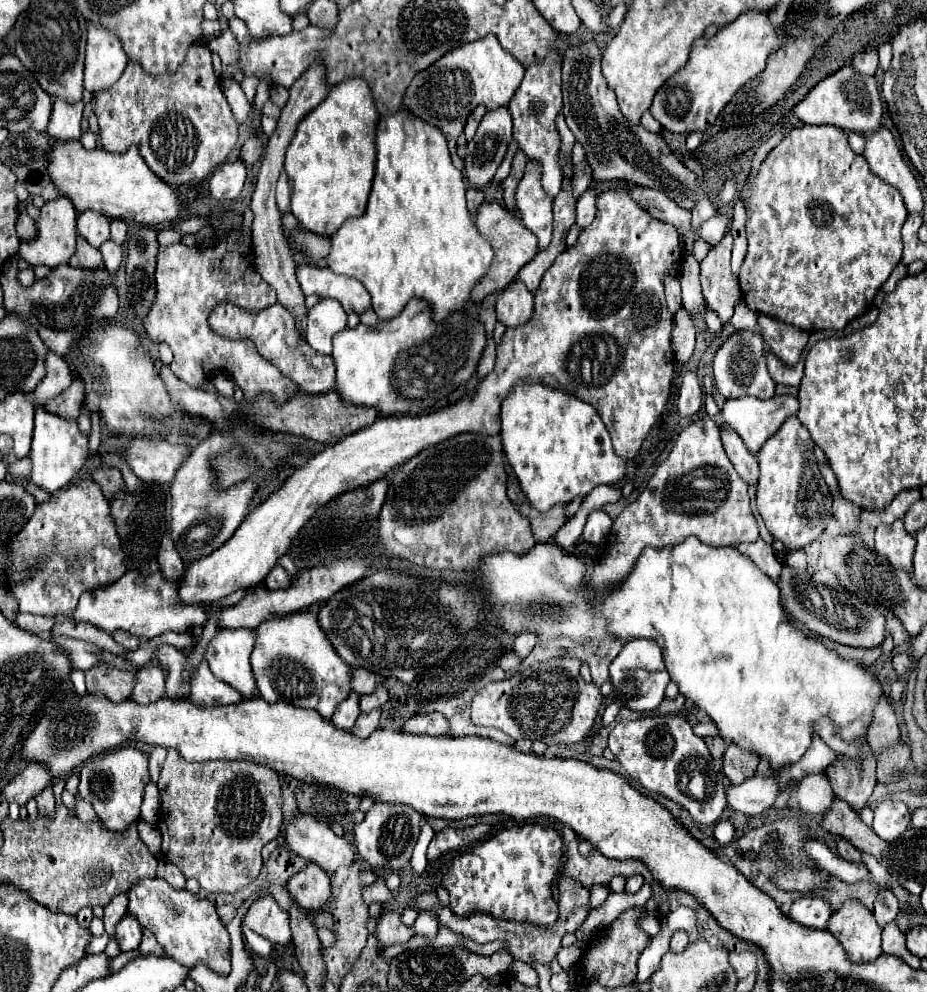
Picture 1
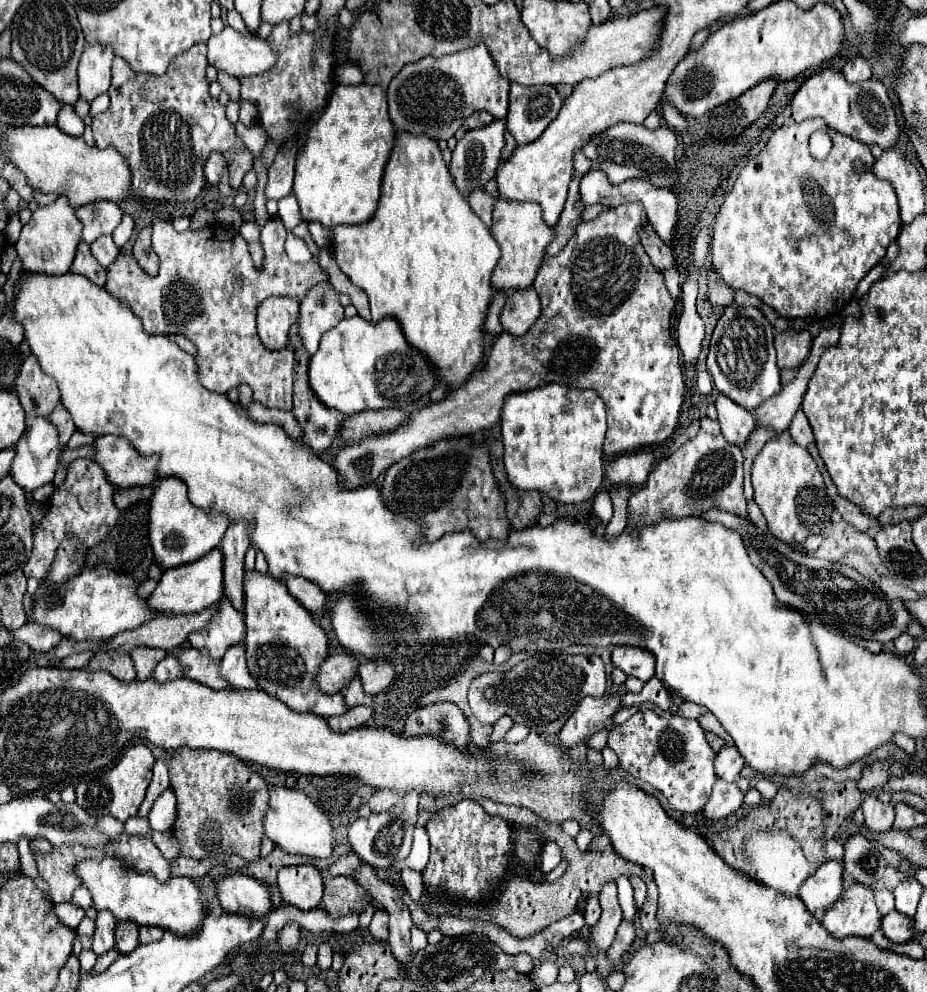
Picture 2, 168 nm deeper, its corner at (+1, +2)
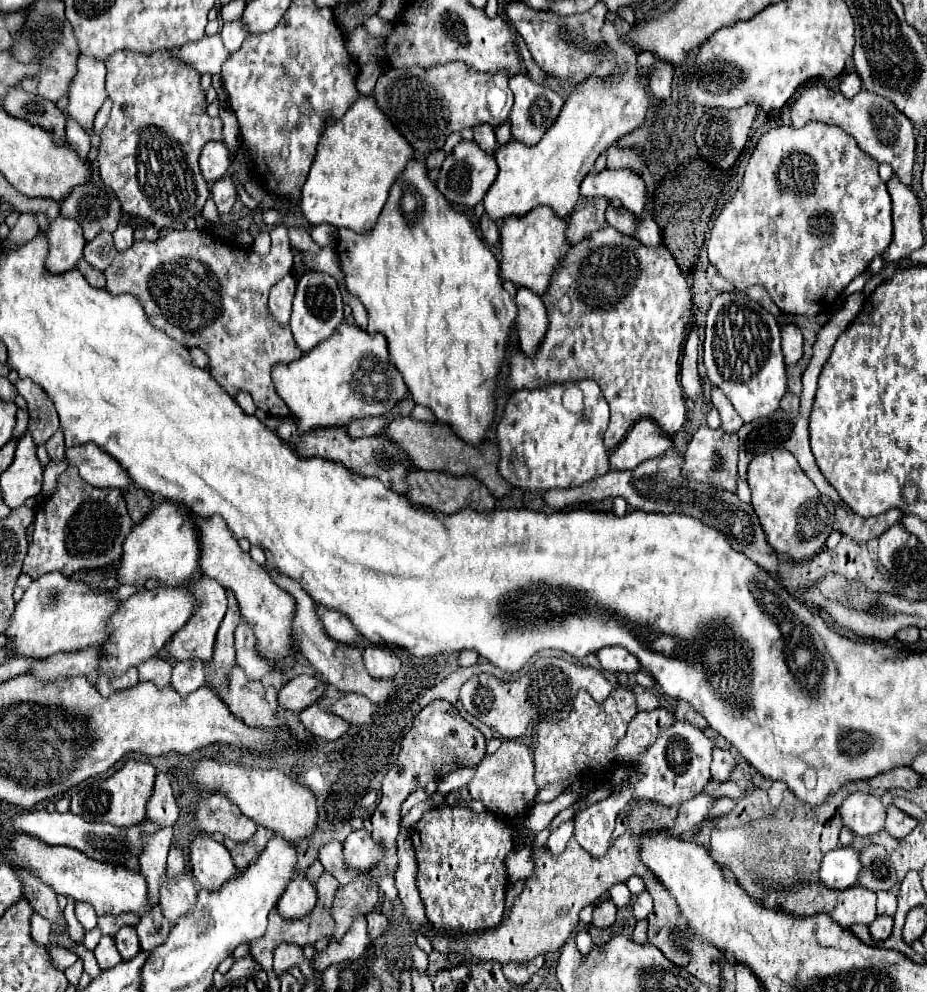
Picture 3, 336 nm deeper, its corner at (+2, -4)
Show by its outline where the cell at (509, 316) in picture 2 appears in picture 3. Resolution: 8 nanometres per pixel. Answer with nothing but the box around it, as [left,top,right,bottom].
[517,288,547,356]

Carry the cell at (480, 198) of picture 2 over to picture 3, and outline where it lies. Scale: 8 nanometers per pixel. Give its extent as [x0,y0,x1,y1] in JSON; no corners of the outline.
[479,214,499,244]

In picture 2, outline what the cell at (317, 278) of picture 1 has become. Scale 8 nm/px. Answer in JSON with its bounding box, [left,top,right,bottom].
[106,218,328,410]

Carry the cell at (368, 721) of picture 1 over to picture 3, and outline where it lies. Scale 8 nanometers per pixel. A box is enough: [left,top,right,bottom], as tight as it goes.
[299,704,349,740]

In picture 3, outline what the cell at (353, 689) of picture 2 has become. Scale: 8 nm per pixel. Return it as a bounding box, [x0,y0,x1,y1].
[265,562,395,704]

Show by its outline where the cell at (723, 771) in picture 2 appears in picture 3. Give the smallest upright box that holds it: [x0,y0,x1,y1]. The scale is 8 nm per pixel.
[711,748,733,782]

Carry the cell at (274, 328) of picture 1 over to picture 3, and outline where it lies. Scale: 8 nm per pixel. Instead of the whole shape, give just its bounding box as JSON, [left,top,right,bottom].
[269,274,297,324]

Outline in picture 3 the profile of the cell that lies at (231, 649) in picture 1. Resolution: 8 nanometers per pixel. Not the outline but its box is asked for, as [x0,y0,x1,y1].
[165,576,227,662]

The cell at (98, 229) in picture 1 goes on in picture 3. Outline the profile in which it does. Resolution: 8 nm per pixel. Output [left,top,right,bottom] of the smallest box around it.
[61,166,121,240]

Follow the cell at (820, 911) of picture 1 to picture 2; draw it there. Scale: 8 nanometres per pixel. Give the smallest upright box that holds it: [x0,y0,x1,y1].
[800,862,842,916]

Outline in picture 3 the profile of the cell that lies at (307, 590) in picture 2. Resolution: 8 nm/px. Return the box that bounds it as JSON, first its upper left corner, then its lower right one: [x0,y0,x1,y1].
[317,606,361,646]

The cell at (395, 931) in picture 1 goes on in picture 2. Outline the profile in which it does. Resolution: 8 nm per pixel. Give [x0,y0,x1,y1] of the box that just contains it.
[370,908,388,942]

